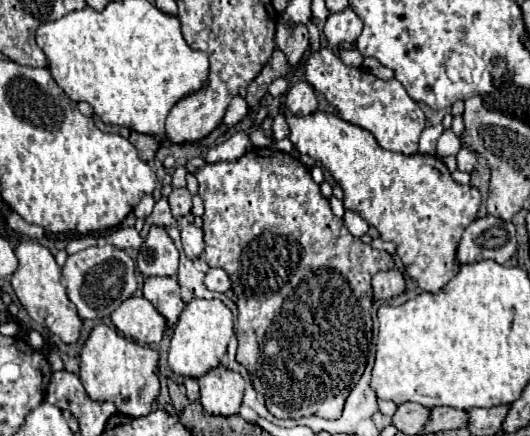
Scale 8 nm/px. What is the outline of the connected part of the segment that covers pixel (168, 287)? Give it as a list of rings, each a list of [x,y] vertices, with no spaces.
[[[150,276],[144,282],[144,298],[154,304],[154,308],[168,320],[168,326],[178,322],[178,316],[184,308],[180,298],[180,286],[174,276]]]

